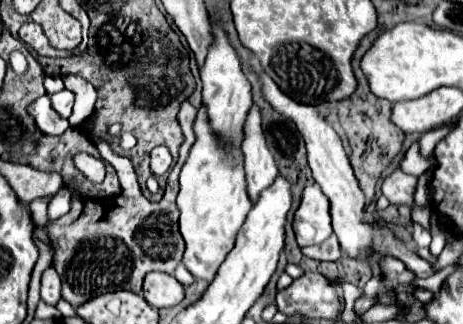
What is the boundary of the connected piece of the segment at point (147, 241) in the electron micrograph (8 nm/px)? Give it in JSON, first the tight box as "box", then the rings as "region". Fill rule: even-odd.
{"box":[48,102,198,308],"region":[[[184,102],[178,112],[178,122],[182,126],[186,140],[180,146],[180,158],[168,176],[166,192],[160,202],[152,202],[142,196],[130,158],[114,154],[106,140],[93,139],[100,156],[106,162],[110,162],[118,172],[122,192],[102,206],[100,200],[90,200],[90,196],[82,196],[78,188],[72,188],[70,212],[64,216],[64,220],[60,220],[62,224],[56,220],[48,226],[50,240],[56,248],[56,270],[62,278],[62,298],[68,300],[74,308],[78,308],[86,300],[92,300],[94,296],[114,290],[130,290],[140,294],[142,280],[148,272],[158,270],[172,274],[174,268],[182,262],[184,240],[178,232],[180,212],[176,206],[176,194],[178,194],[178,174],[194,144],[196,114],[198,110],[190,102]]]}

